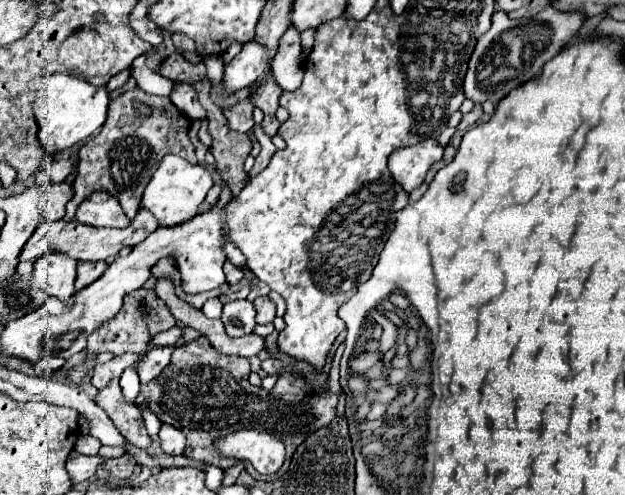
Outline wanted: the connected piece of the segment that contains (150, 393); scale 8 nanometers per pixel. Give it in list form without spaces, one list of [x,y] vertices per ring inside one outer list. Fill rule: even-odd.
[[[199,336],[197,340],[191,340],[183,346],[177,346],[175,352],[171,354],[171,362],[169,366],[161,372],[161,376],[157,376],[157,380],[151,380],[149,384],[141,384],[139,396],[135,398],[137,406],[147,406],[161,422],[171,424],[175,428],[179,428],[187,442],[185,442],[185,450],[183,456],[185,458],[193,458],[205,464],[213,464],[219,466],[221,470],[227,468],[227,458],[215,448],[215,440],[231,434],[231,432],[239,432],[239,430],[263,430],[267,434],[273,434],[275,438],[279,438],[285,444],[287,450],[287,462],[291,460],[291,454],[295,452],[295,448],[317,428],[321,426],[329,426],[331,420],[335,418],[335,406],[337,406],[337,398],[341,392],[339,386],[339,358],[343,354],[343,344],[335,350],[333,356],[333,366],[329,370],[329,390],[321,392],[321,394],[307,394],[307,381],[302,374],[281,374],[278,377],[275,390],[263,390],[263,388],[255,388],[249,384],[249,360],[241,358],[241,356],[225,356],[219,354],[207,338]]]

